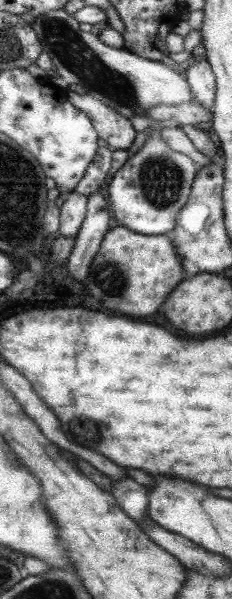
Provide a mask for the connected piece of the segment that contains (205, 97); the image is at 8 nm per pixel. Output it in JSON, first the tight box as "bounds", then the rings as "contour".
{"bounds":[184,58,215,110],"contour":[[[198,58],[198,61],[187,68],[184,73],[194,96],[193,102],[210,110],[214,99],[215,83],[209,64],[203,58]]]}

